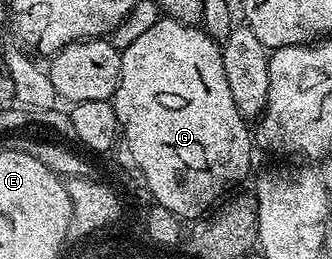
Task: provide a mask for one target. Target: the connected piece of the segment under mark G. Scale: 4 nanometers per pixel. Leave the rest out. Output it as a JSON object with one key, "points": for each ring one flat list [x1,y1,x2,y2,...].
{"points":[[162,18,120,53,122,74,114,103,122,140,128,144,138,172,144,175,145,186,152,191,151,199,184,222,201,219,252,164,254,136,249,121,234,106,220,50,221,45,211,40,203,27]]}

